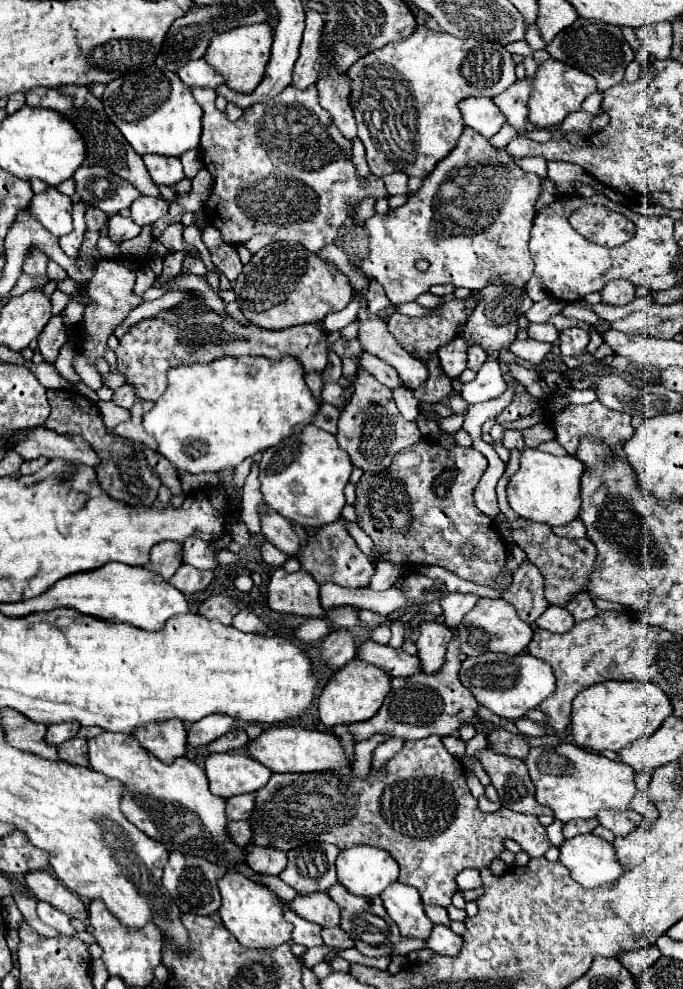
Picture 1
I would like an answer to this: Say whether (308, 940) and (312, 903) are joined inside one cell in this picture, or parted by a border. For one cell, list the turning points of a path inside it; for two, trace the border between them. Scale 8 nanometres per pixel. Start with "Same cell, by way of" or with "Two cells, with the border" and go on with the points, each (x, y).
Two cells, with the border (288, 904), (291, 912), (309, 922), (318, 924), (322, 929)

